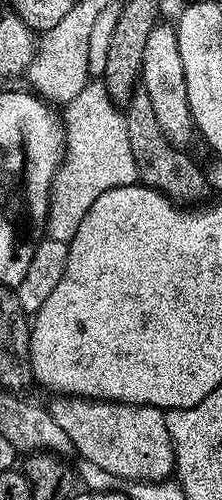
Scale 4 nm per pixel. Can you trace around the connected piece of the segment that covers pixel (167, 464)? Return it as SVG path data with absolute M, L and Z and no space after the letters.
M58 396L53 399L54 403L49 403L48 409L52 420L56 424L60 424L60 428L64 428L64 436L68 436L71 447L78 450L78 458L83 462L91 462L97 464L99 468L104 468L104 472L112 472L112 476L116 476L119 480L127 482L164 482L167 481L175 473L174 469L174 445L168 436L168 424L166 423L166 415L164 411L155 406L133 406L132 404L124 404L123 402L99 402L96 398L79 398L77 396Z

